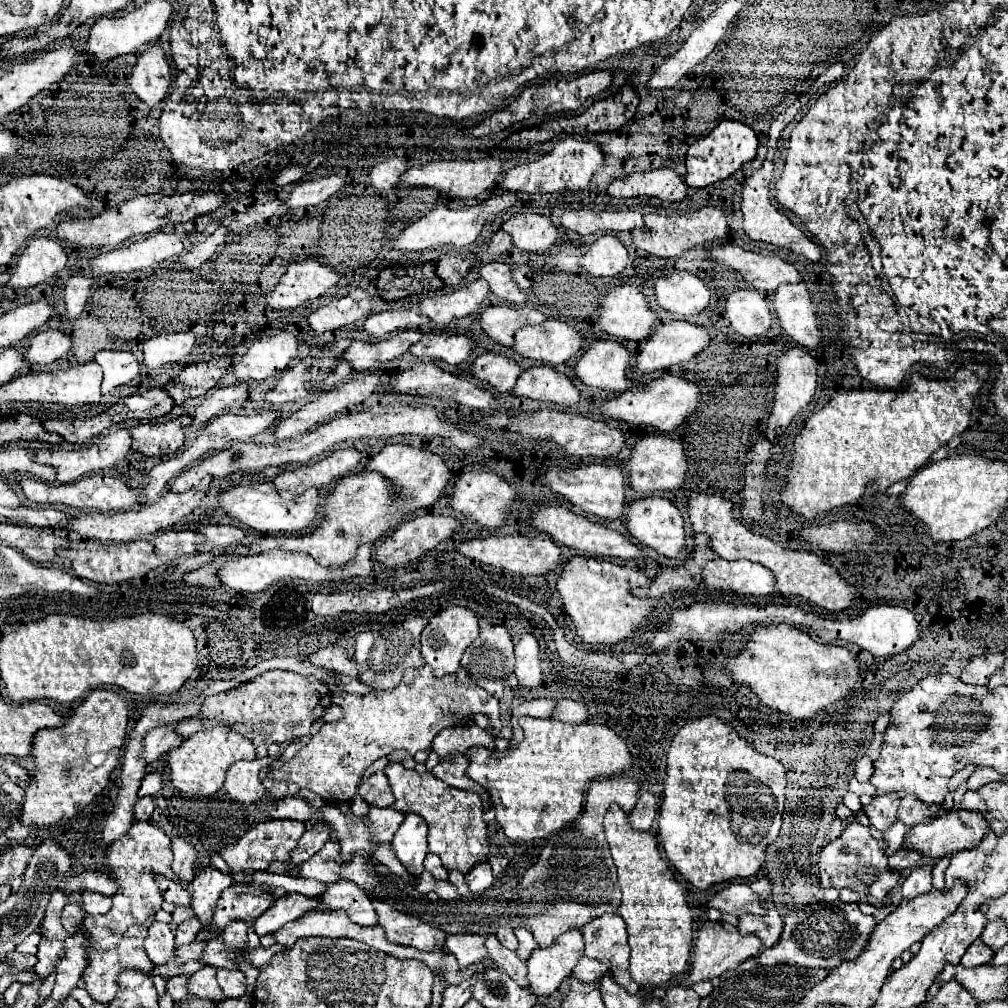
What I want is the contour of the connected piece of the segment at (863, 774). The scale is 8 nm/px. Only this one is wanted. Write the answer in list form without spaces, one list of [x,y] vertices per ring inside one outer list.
[[[867,756],[857,760],[857,764],[855,764],[855,778],[859,782],[865,782],[865,780],[869,780],[871,774],[873,774],[873,762]]]

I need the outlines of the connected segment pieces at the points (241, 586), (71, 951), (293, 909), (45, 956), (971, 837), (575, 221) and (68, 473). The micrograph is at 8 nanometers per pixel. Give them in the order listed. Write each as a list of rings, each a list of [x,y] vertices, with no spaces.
[[[364,544],[359,547],[357,558],[349,564],[341,566],[321,566],[317,564],[309,554],[293,554],[293,552],[283,552],[283,550],[267,550],[255,556],[245,556],[239,560],[231,560],[219,568],[219,580],[227,584],[229,588],[237,592],[263,592],[271,584],[283,578],[303,578],[311,582],[325,582],[325,580],[341,580],[341,578],[351,578],[351,576],[370,576],[373,573],[374,559],[372,558],[369,545]]]
[[[79,938],[65,940],[65,958],[57,966],[57,982],[51,996],[69,996],[69,992],[77,986],[83,970],[85,970],[85,954]]]
[[[285,894],[283,898],[279,898],[279,902],[275,902],[275,906],[271,906],[271,910],[267,910],[267,914],[261,914],[253,922],[253,930],[259,938],[265,934],[273,934],[287,922],[297,920],[311,910],[323,910],[317,898],[307,898],[303,894]]]
[[[39,926],[39,934],[41,934],[41,942],[39,942],[39,952],[37,952],[37,966],[35,966],[35,972],[37,974],[43,974],[45,978],[53,972],[53,968],[57,966],[57,960],[59,960],[59,950],[63,948],[63,942],[59,940],[49,940],[47,936],[43,936],[41,932],[41,926]]]
[[[951,810],[951,812],[945,812],[939,818],[935,818],[935,822],[931,822],[931,824],[913,826],[903,840],[903,846],[907,846],[907,850],[917,850],[927,858],[937,860],[941,856],[951,856],[965,848],[975,848],[983,840],[983,834],[987,830],[989,828],[985,826],[981,814],[971,814],[967,810]]]
[[[567,210],[561,216],[561,226],[581,236],[601,232],[623,232],[643,228],[643,216],[633,210]]]
[[[117,430],[89,448],[71,452],[37,450],[37,458],[39,462],[57,468],[57,482],[69,484],[79,480],[81,476],[91,476],[117,466],[127,458],[129,452],[133,452],[133,438],[129,430]]]

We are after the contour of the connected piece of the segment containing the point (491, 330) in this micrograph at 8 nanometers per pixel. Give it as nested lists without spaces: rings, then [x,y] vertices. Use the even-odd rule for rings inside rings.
[[[489,306],[481,312],[481,328],[501,346],[513,346],[515,332],[527,324],[543,324],[549,316],[533,308]]]

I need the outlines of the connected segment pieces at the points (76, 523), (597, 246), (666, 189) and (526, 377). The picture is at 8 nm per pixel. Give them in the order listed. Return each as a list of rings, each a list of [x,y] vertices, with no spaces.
[[[207,475],[201,482],[199,488],[191,488],[185,492],[169,492],[165,498],[157,500],[151,506],[145,506],[137,512],[117,512],[117,514],[79,514],[79,518],[71,518],[69,522],[69,530],[79,532],[81,536],[87,538],[97,538],[97,540],[115,540],[115,542],[131,542],[141,538],[141,534],[157,534],[163,530],[171,530],[173,524],[181,522],[181,518],[185,518],[187,514],[191,514],[199,502],[205,497],[209,484],[213,477]]]
[[[613,234],[599,236],[587,254],[581,258],[581,266],[593,276],[615,276],[627,264],[627,250]]]
[[[657,168],[651,172],[637,172],[625,178],[617,178],[607,186],[607,194],[629,198],[629,196],[657,196],[661,200],[683,200],[687,184],[671,168]]]
[[[533,366],[527,368],[519,382],[511,390],[517,396],[555,402],[563,408],[575,406],[579,402],[579,390],[573,384],[573,378],[549,368],[549,366]]]

